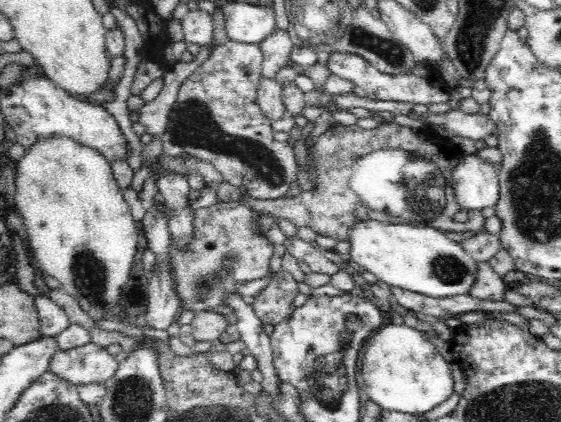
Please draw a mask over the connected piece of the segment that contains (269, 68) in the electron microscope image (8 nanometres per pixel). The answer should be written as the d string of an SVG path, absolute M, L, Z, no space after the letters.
M277 28L269 37L261 40L258 46L264 55L261 77L275 78L275 74L290 59L295 45L287 30Z

